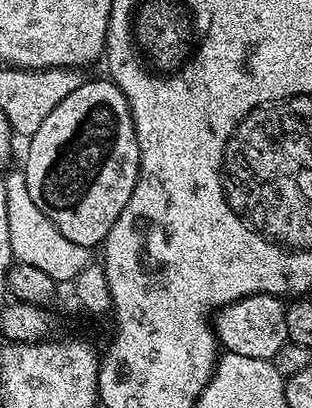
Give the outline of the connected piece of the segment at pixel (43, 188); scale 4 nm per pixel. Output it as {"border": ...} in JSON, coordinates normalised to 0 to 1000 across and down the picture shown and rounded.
{"border":[[[276,196],[250,225],[224,225],[224,235],[212,235],[212,245],[199,245],[147,294],[135,294],[87,358],[90,380],[77,387],[71,422],[109,500],[147,520],[173,559],[186,559],[212,588],[253,603],[317,605],[346,581],[353,559],[365,559],[365,539],[391,529],[391,510],[404,510],[404,490],[417,490],[449,429],[442,333],[404,235],[356,196]]]}

